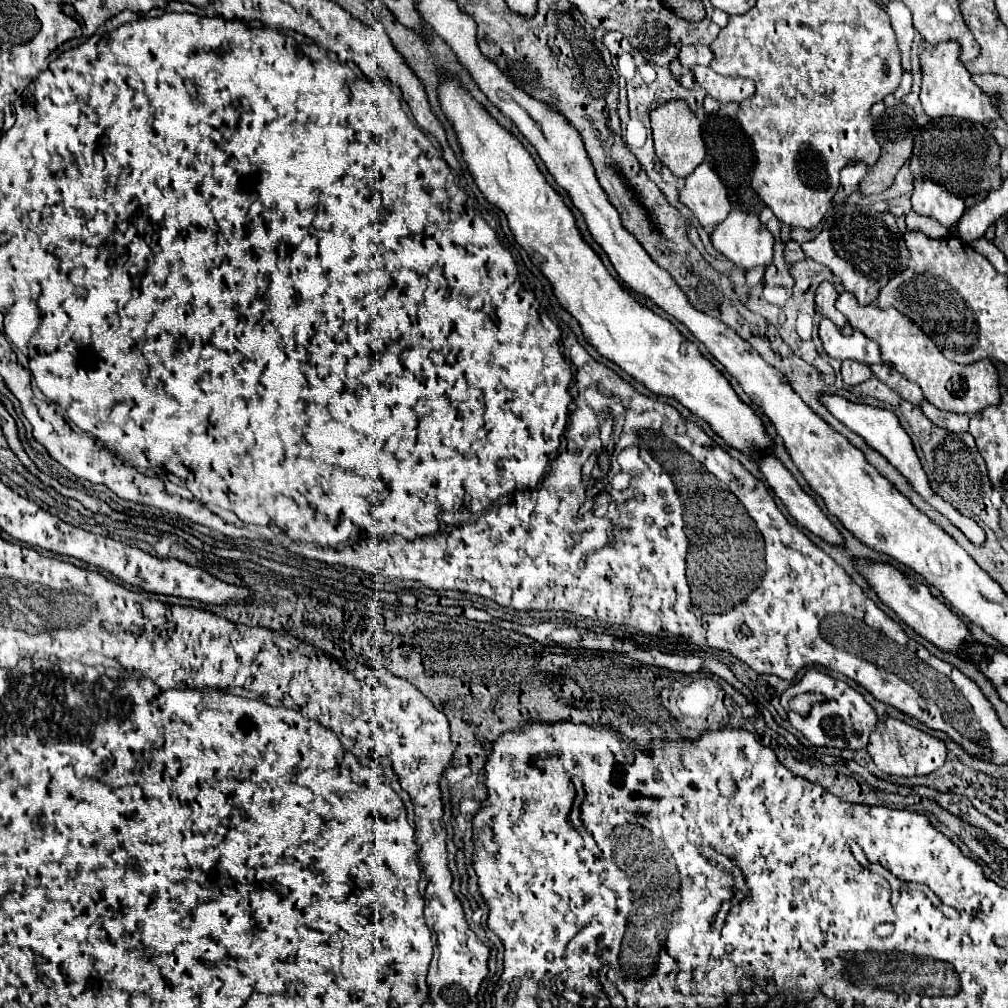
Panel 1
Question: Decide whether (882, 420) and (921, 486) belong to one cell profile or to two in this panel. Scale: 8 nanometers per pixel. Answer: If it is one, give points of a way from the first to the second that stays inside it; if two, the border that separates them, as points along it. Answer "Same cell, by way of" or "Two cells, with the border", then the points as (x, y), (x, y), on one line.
Same cell, by way of (905, 452)

